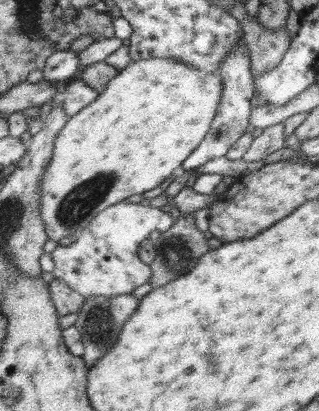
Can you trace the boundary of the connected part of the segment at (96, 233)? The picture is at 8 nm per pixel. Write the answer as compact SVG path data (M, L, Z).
M126 200L110 205L77 235L79 239L71 245L60 246L51 253L54 261L52 271L55 278L64 281L73 291L90 298L97 295L115 297L131 294L134 289L145 285L152 274L150 265L144 263L137 251L139 245L153 231L163 234L174 225L169 212L150 205L131 203Z

